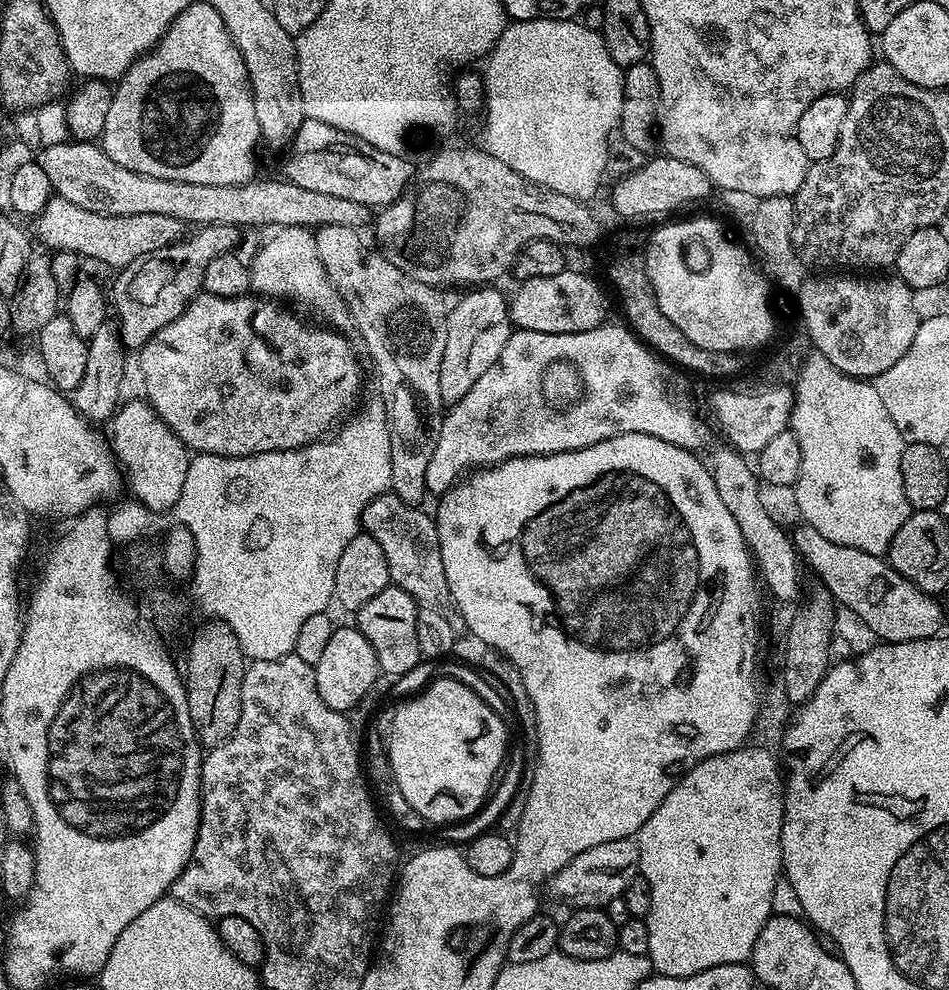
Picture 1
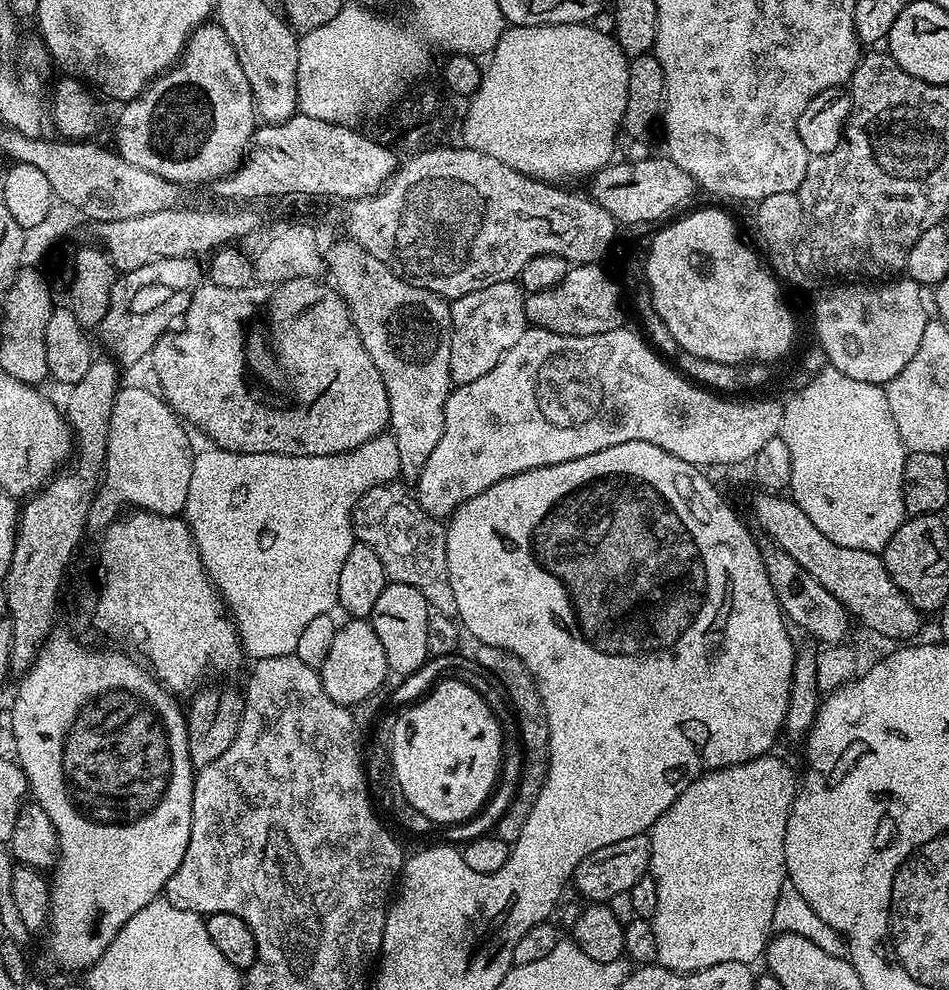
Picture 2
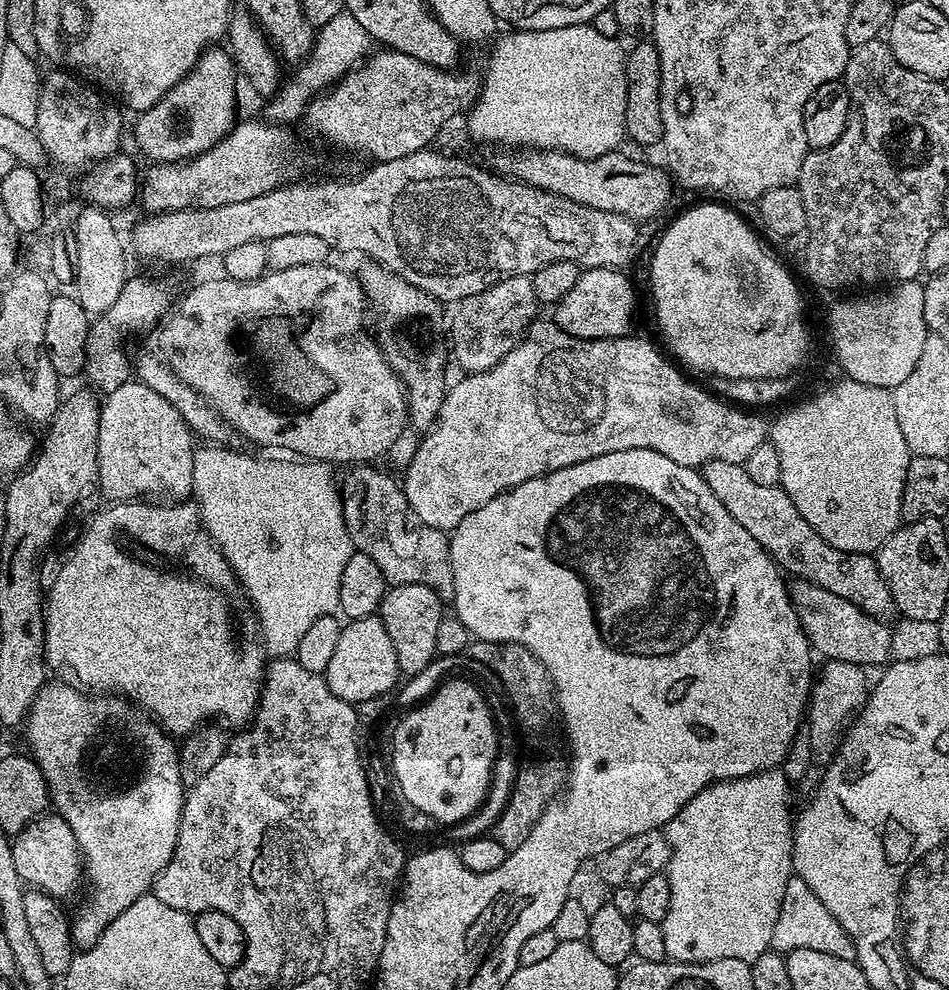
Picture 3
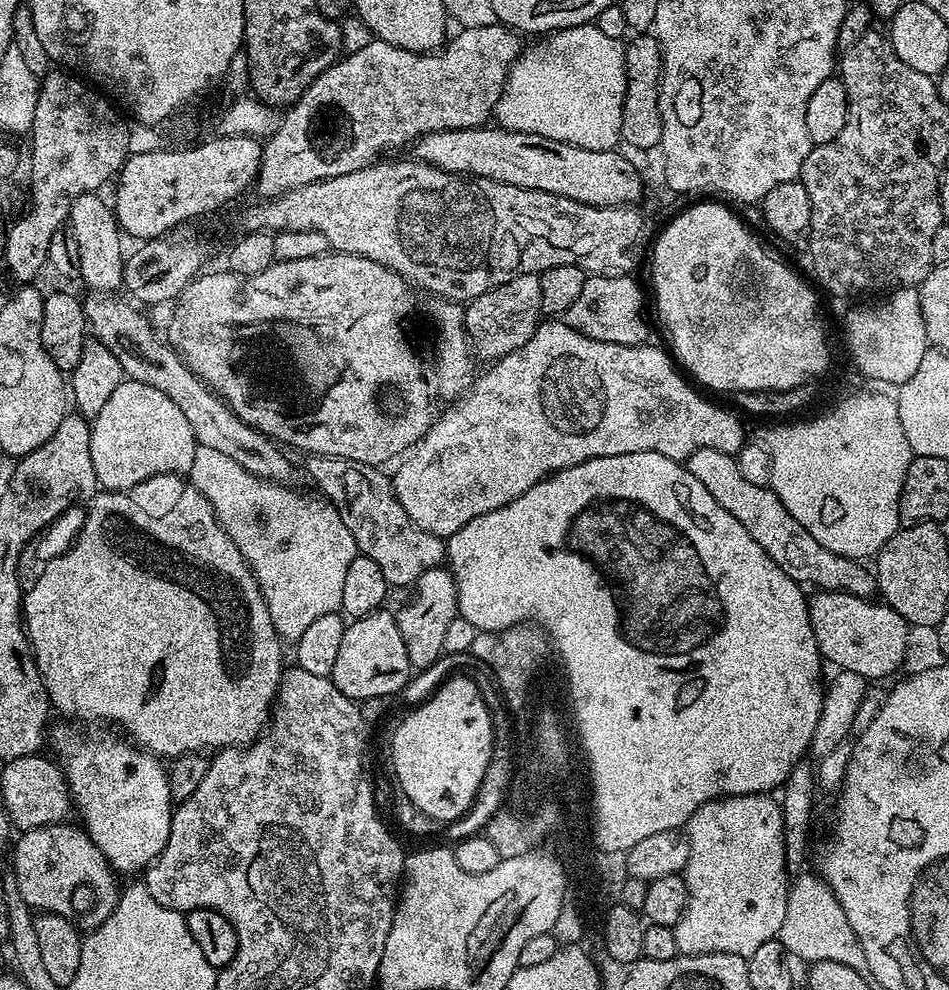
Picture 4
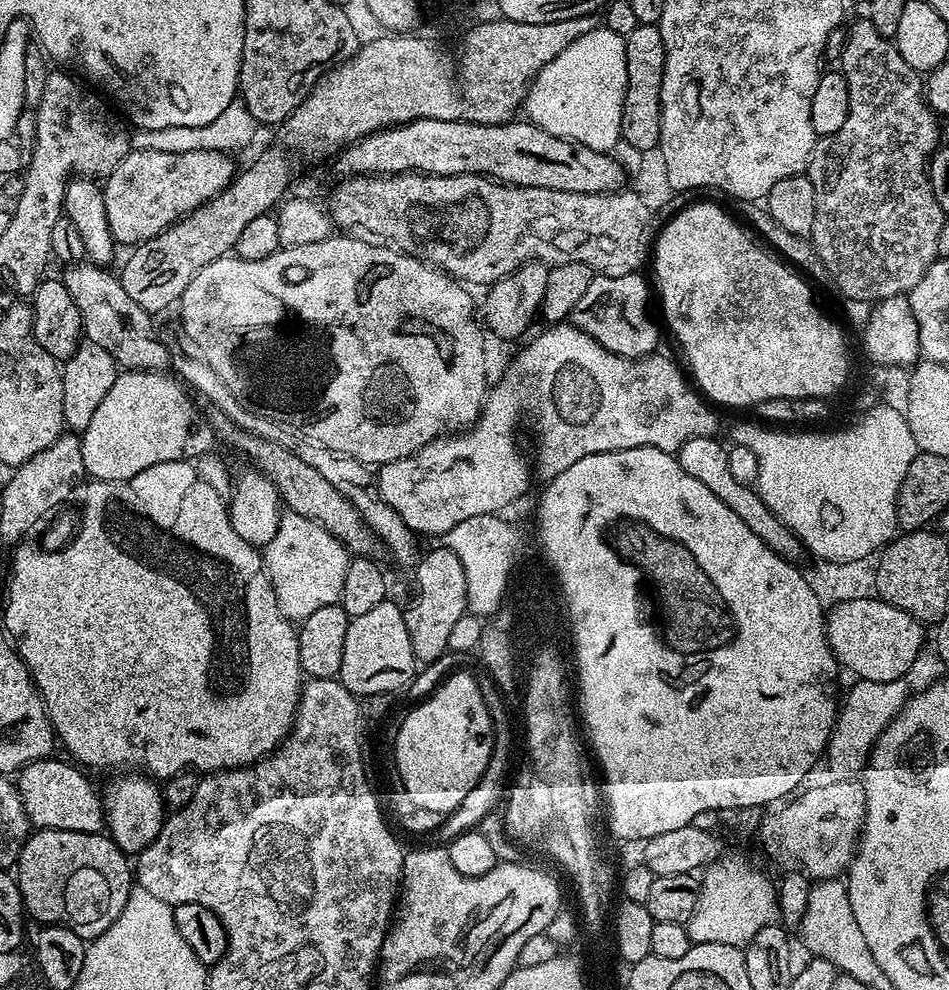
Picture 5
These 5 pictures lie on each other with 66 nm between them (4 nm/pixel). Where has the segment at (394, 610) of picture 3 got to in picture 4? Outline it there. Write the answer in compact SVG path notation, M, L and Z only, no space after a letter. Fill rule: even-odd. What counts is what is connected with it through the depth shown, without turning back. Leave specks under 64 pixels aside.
M447 567L431 568L416 579L411 589L412 597L395 613L398 634L404 643L408 661L413 669L428 668L439 656L445 655L442 637L446 626L458 614L456 606L456 580ZM413 591L413 592L412 592Z

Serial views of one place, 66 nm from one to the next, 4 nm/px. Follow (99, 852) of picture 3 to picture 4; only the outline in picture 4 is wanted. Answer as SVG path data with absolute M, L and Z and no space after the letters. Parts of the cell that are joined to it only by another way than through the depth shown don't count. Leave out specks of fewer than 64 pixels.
M60 722L56 729L51 729L50 732L50 748L54 753L54 759L59 765L61 772L64 774L64 780L68 784L68 795L72 798L72 808L75 811L80 811L82 821L82 827L87 832L88 837L94 842L94 846L98 846L98 850L107 858L108 863L112 866L112 871L117 874L123 874L123 872L137 872L137 874L143 873L147 869L148 865L156 861L162 854L162 850L166 846L166 838L170 836L170 822L172 821L172 814L174 811L174 801L170 794L170 786L168 785L168 773L165 765L162 763L161 757L153 756L151 752L137 746L131 739L123 738L119 740L116 736L111 736L108 732L83 732L80 727L72 722Z

